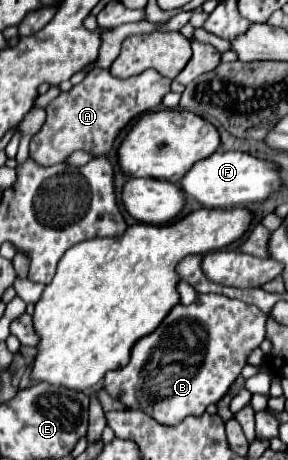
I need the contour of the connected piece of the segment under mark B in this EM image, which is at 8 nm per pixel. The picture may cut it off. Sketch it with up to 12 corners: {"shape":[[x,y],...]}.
{"shape":[[176,305],[102,387],[178,425],[224,397],[266,315]]}

